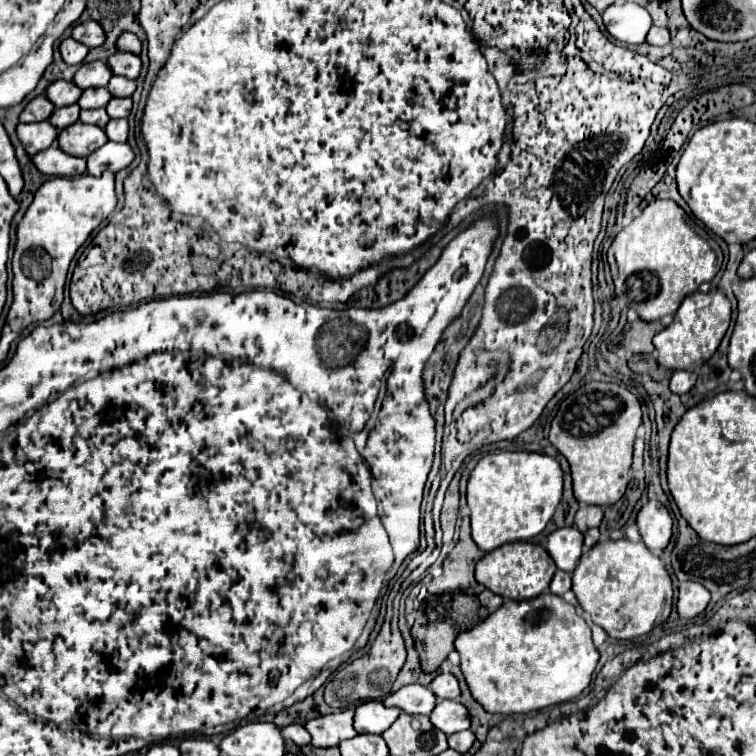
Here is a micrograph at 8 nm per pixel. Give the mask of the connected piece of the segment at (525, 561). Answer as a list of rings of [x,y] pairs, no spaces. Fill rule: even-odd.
[[[509,542],[491,552],[487,552],[475,566],[475,578],[485,588],[491,588],[495,594],[511,600],[531,600],[545,592],[551,584],[557,566],[549,552],[533,542]]]

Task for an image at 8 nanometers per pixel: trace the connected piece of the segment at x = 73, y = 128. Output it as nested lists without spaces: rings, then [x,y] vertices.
[[[75,122],[59,130],[59,136],[57,136],[57,144],[63,152],[71,156],[81,156],[81,158],[87,158],[91,152],[101,148],[105,142],[107,142],[107,136],[101,128],[81,124],[81,122]]]

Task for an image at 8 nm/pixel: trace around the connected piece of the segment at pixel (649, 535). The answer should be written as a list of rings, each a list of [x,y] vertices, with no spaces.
[[[649,500],[639,512],[637,512],[637,528],[641,532],[641,538],[645,542],[645,546],[653,552],[653,550],[663,550],[669,544],[671,538],[671,528],[673,528],[673,520],[667,512],[667,508],[657,502],[657,500]]]

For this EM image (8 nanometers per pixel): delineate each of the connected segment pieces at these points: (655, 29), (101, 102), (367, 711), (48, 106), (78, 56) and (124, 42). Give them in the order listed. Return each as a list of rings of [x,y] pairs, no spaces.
[[[651,26],[651,30],[647,32],[647,44],[651,44],[651,46],[669,44],[669,30],[667,28],[659,28],[659,26]]]
[[[87,88],[81,92],[77,104],[81,108],[105,108],[105,104],[111,100],[107,88]]]
[[[363,702],[355,708],[353,728],[357,734],[383,734],[401,714],[399,708],[387,708],[381,702]]]
[[[35,96],[25,106],[25,110],[19,114],[19,120],[21,122],[41,122],[41,120],[47,120],[49,112],[53,112],[53,108],[55,106],[45,96]]]
[[[65,38],[59,46],[59,52],[61,52],[65,64],[81,64],[83,58],[87,56],[89,48],[85,44],[73,40],[73,38]]]
[[[123,32],[123,34],[117,38],[115,48],[117,48],[117,50],[127,50],[127,52],[133,52],[133,54],[139,54],[139,52],[141,52],[141,40],[139,40],[135,34]]]

